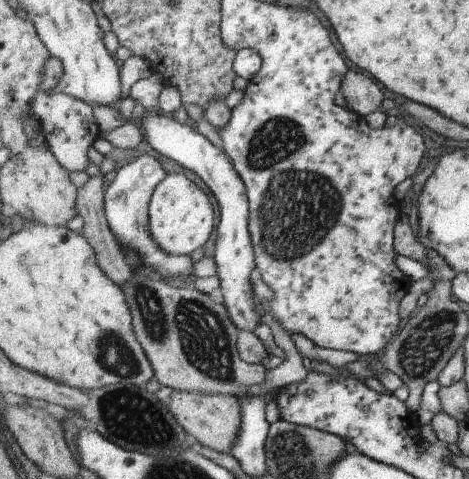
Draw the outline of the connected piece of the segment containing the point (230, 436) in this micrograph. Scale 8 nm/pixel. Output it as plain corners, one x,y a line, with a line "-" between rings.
173,389
169,407
170,411
178,416
190,437
220,453
232,455
241,439
242,426
245,421
243,405
238,398
228,394
197,394

